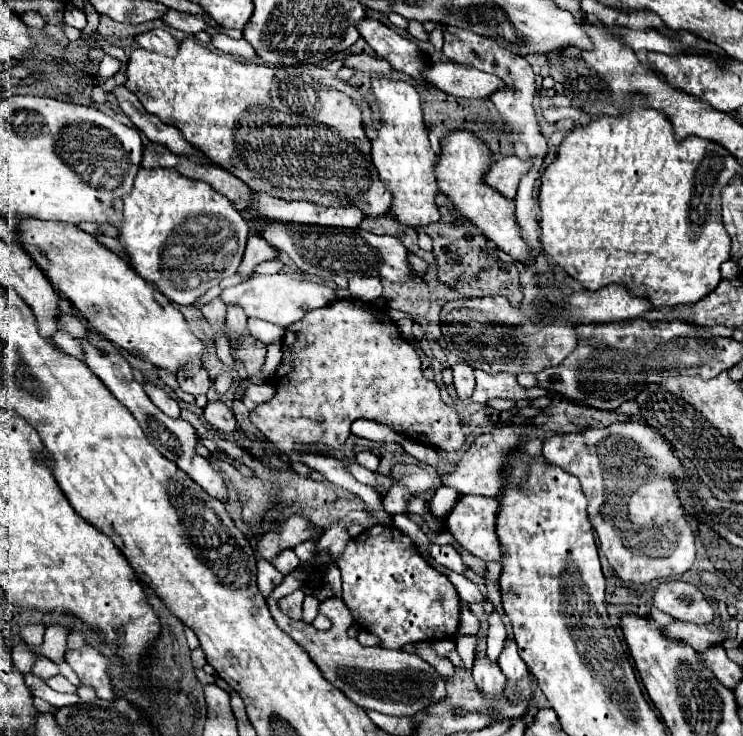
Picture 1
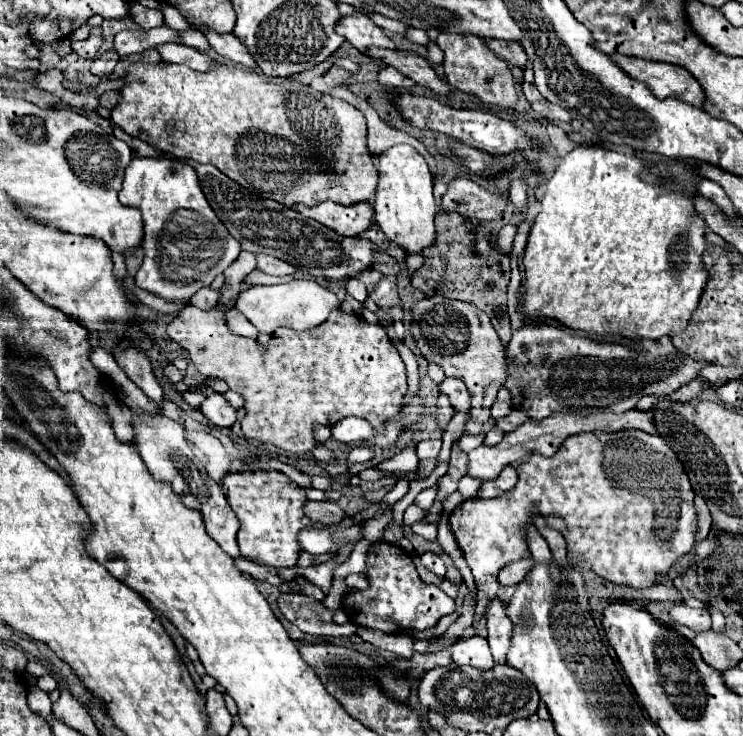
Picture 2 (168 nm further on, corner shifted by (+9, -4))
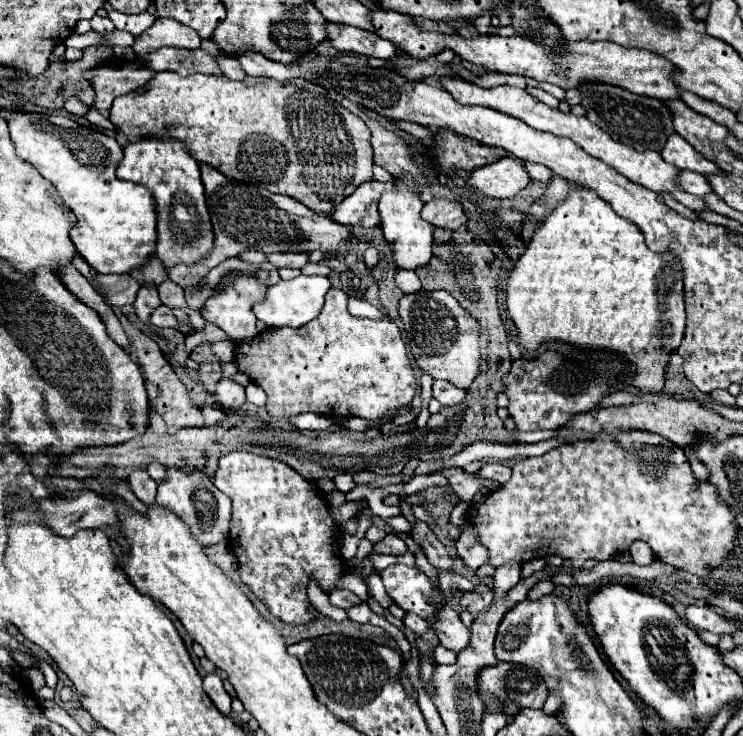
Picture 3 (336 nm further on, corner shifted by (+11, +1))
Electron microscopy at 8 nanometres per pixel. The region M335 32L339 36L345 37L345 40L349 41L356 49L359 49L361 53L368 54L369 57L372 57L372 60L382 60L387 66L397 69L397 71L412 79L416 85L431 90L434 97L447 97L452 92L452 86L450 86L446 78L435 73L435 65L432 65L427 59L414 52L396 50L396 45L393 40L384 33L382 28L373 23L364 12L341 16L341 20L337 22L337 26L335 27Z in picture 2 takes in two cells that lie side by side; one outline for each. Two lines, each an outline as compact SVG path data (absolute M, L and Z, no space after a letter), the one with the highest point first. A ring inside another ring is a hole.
M364 12L341 16L341 20L337 22L335 27L335 32L339 36L345 37L345 40L364 54L368 54L368 50L372 48L396 50L393 40Z
M372 48L368 50L368 56L372 60L382 60L387 66L412 79L416 85L431 90L434 97L447 97L452 92L446 78L435 73L435 65L414 52Z

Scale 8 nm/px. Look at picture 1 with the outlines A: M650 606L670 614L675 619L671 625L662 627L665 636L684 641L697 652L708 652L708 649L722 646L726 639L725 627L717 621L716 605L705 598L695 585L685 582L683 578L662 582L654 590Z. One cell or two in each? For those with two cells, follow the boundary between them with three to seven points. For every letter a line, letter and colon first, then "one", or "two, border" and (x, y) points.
A: two, border (675, 620), (697, 623), (716, 621)

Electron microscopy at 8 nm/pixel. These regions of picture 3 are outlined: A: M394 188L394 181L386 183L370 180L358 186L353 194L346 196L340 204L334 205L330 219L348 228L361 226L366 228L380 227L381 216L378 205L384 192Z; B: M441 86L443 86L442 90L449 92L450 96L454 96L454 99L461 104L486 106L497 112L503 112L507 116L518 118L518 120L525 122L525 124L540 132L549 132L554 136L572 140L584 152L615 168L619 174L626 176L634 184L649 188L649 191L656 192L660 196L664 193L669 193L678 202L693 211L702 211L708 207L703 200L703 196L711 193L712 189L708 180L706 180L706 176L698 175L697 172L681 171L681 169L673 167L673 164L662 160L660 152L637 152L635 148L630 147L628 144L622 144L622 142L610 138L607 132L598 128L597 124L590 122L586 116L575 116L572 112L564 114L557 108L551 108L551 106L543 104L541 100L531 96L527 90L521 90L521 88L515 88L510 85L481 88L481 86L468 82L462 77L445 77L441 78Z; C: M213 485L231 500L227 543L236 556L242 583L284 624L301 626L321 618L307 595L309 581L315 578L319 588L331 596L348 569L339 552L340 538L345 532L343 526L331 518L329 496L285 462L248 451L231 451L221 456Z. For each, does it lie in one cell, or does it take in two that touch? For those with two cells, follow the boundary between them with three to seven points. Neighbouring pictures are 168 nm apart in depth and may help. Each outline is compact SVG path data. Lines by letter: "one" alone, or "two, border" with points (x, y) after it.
A: one
B: two, border (678, 169), (677, 184), (685, 191), (702, 197)
C: one

